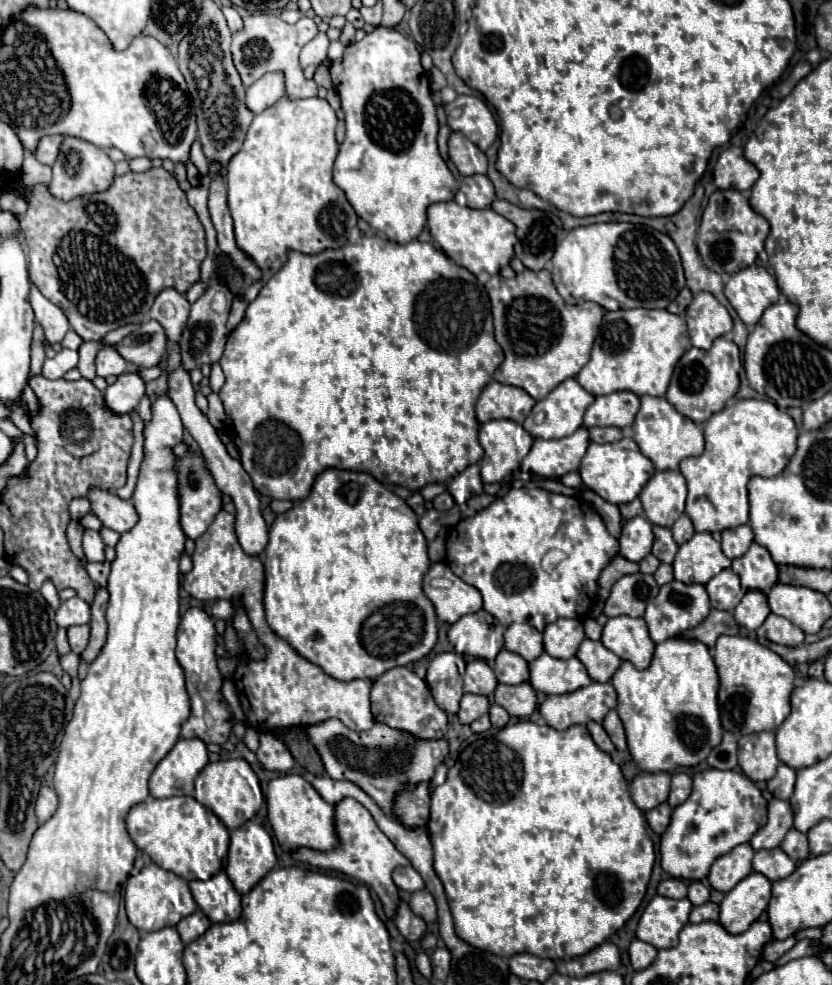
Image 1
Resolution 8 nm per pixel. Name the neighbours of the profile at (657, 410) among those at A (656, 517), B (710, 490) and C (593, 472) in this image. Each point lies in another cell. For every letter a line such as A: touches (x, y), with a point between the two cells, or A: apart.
A: touches (667, 469)
B: touches (695, 455)
C: touches (642, 452)

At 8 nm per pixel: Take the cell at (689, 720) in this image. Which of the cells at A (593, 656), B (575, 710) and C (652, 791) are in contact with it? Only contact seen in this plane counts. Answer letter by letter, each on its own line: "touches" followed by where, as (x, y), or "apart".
A: touches (616, 671)
B: touches (616, 693)
C: touches (657, 771)

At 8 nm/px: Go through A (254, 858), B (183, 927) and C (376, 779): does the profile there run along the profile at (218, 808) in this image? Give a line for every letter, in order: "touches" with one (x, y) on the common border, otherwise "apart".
A: touches (240, 825)
B: apart
C: apart

